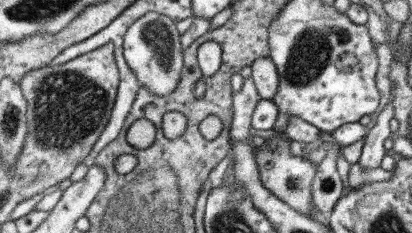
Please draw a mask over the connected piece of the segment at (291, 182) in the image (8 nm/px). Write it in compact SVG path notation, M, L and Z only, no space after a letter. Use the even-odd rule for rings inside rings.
M279 132L279 135L266 141L261 147L253 148L260 172L260 181L281 202L287 203L292 209L311 217L311 209L313 208L311 202L311 185L315 178L316 167L311 161L303 157L294 157L290 153L289 141L280 137L283 137L282 132ZM269 144L277 145L277 149L275 151L267 151L266 146Z

